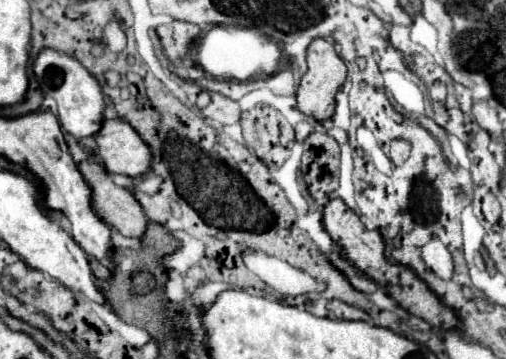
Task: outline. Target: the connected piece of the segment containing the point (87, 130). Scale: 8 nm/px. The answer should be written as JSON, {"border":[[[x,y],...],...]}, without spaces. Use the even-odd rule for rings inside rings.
{"border":[[[43,48],[33,62],[33,72],[37,76],[39,88],[51,98],[55,98],[57,108],[59,108],[57,118],[65,132],[69,132],[75,138],[95,136],[99,132],[99,122],[103,120],[101,114],[105,108],[105,100],[103,100],[99,82],[95,80],[93,74],[89,74],[89,70],[85,70],[75,58],[67,54],[61,54],[51,48]]]}

